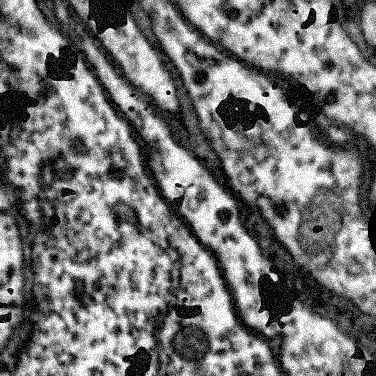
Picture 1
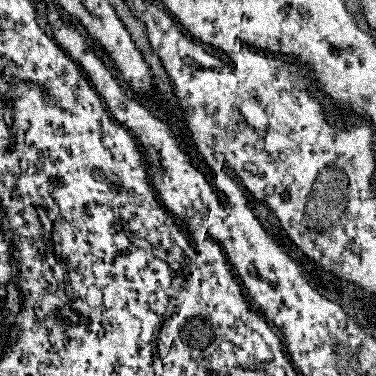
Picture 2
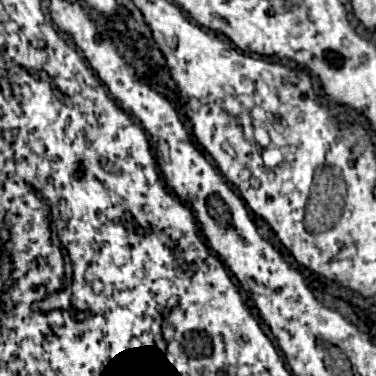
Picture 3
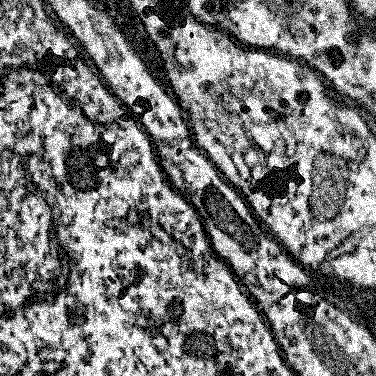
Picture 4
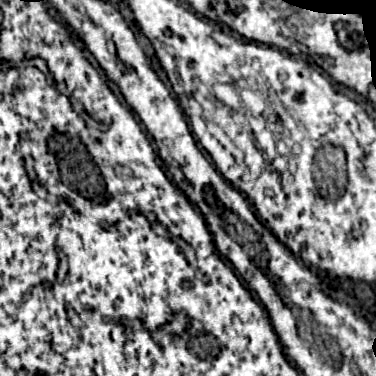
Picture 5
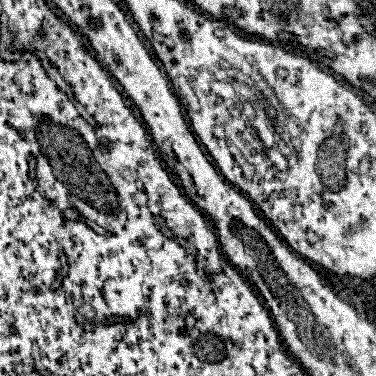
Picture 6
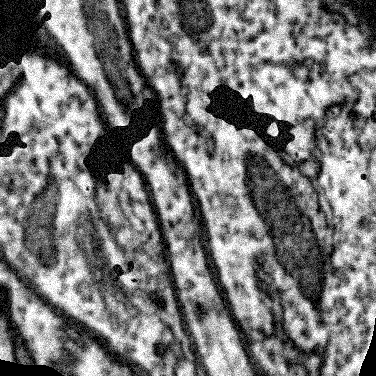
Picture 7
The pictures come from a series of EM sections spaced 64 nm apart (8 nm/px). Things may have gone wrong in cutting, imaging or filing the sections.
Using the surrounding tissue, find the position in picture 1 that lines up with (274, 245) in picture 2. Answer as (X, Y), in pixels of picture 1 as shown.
(271, 256)

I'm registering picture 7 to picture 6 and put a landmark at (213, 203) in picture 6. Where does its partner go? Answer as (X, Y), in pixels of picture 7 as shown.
(160, 157)

